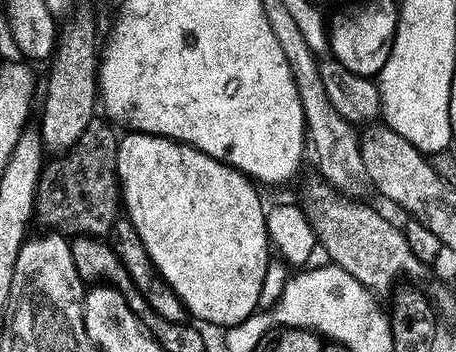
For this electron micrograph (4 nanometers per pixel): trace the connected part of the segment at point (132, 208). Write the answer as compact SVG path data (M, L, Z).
M128 131L120 139L117 150L117 172L121 185L121 204L125 209L126 219L137 230L149 258L155 264L156 272L177 293L179 301L187 307L188 313L196 321L204 320L207 324L220 324L220 329L223 330L245 322L245 318L254 316L259 308L262 280L269 263L269 256L267 256L267 252L269 253L269 216L265 208L263 212L263 200L258 192L260 189L237 169L222 164L221 161L205 155L201 150L192 148L189 144L180 144L177 140L168 140L166 136L150 136L148 132Z

